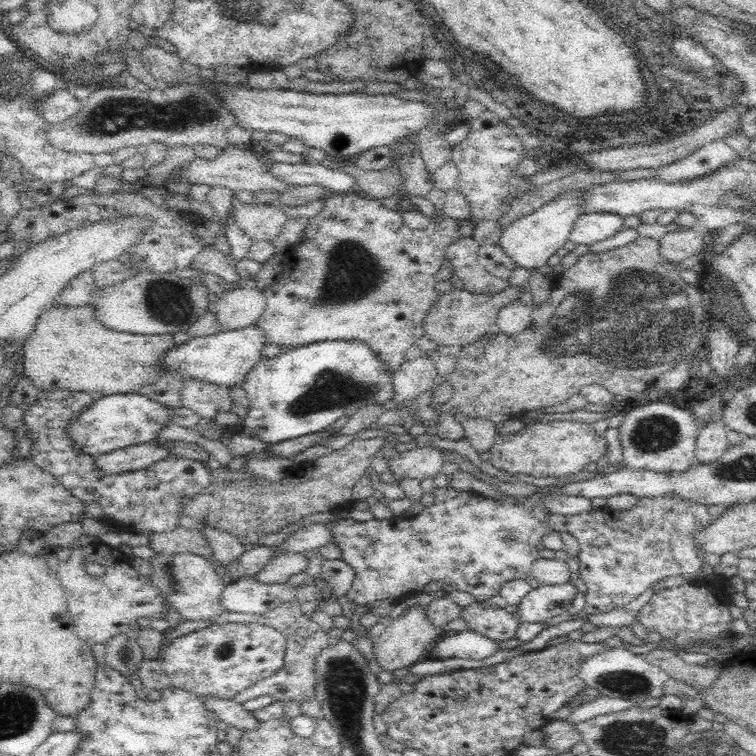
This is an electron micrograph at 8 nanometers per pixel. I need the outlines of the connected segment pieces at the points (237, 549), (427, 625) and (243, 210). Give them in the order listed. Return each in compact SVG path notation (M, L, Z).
M204 525L201 529L213 551L213 559L220 563L236 563L246 552L247 547L240 543L235 536Z
M427 606L409 607L397 620L386 623L386 630L374 638L374 655L386 671L412 666L428 656L428 651L437 641L440 630L433 624L427 614Z
M233 198L235 206L235 224L254 241L268 241L278 238L289 221L284 210L273 205L244 205Z

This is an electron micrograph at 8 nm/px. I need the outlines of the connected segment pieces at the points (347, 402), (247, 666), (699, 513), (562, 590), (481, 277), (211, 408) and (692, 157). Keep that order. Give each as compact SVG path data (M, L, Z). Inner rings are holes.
M358 339L354 340L325 340L322 342L313 342L307 345L297 346L291 349L286 349L282 351L275 358L264 358L263 362L260 362L254 370L248 372L245 382L241 385L247 393L247 398L249 400L249 411L246 418L242 421L240 420L240 432L256 437L264 442L279 443L288 439L293 439L302 435L312 434L320 431L324 431L330 425L334 424L339 418L344 418L344 416L352 416L356 414L360 408L364 406L370 406L370 404L386 404L388 400L394 399L394 383L392 383L392 378L395 374L394 371L388 369L388 364L383 362L383 359L375 352L370 345L366 342Z
M213 624L172 640L162 647L160 659L170 683L196 697L232 700L258 680L282 668L286 641L280 632L262 624Z
M660 495L640 497L634 506L626 510L612 510L605 505L594 508L590 512L575 515L549 513L548 523L552 525L552 530L566 530L580 542L581 550L578 554L580 578L578 581L584 582L587 587L588 594L585 596L583 610L587 617L610 612L610 610L629 604L643 594L648 586L657 584L664 578L677 575L692 578L702 573L704 560L699 556L694 545L693 534L712 520L706 507L704 504L678 497L678 495Z
M568 580L564 584L539 585L522 599L516 617L520 622L545 623L563 615L576 598L576 583Z
M471 236L462 237L445 248L445 260L464 282L464 289L474 293L489 293L494 290L496 277L480 266L478 252L479 244Z
M188 378L180 391L180 399L186 408L201 418L214 419L220 412L232 412L234 399L230 387L223 387L206 380Z
M716 140L704 146L700 146L686 158L668 166L659 167L655 177L668 182L678 182L707 175L713 170L719 169L729 160L734 160L742 154L732 151L729 144L723 140Z

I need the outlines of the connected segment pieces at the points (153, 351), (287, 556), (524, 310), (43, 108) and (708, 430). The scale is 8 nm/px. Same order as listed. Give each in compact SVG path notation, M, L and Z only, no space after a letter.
M55 303L40 315L34 332L30 334L24 346L22 365L24 365L24 372L34 382L36 388L45 391L57 389L71 392L86 391L97 396L108 396L138 393L142 386L156 384L167 373L164 371L163 361L177 344L174 341L174 333L140 336L140 334L126 334L106 327L100 319L96 319L96 307L92 305L68 307Z
M278 552L259 572L254 580L265 584L286 584L297 573L305 572L309 561L305 554L298 552Z
M519 300L508 303L498 311L495 331L508 336L520 334L532 324L532 312L534 307L527 306Z
M65 87L43 99L35 108L49 124L56 124L73 120L81 112L83 103Z
M710 422L700 426L694 451L697 462L712 464L728 450L730 445L726 438L727 431L723 422Z

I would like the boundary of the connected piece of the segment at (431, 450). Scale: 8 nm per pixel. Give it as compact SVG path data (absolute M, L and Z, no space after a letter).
M431 446L400 452L388 461L390 472L398 478L414 478L419 481L442 473L444 464L444 450Z

